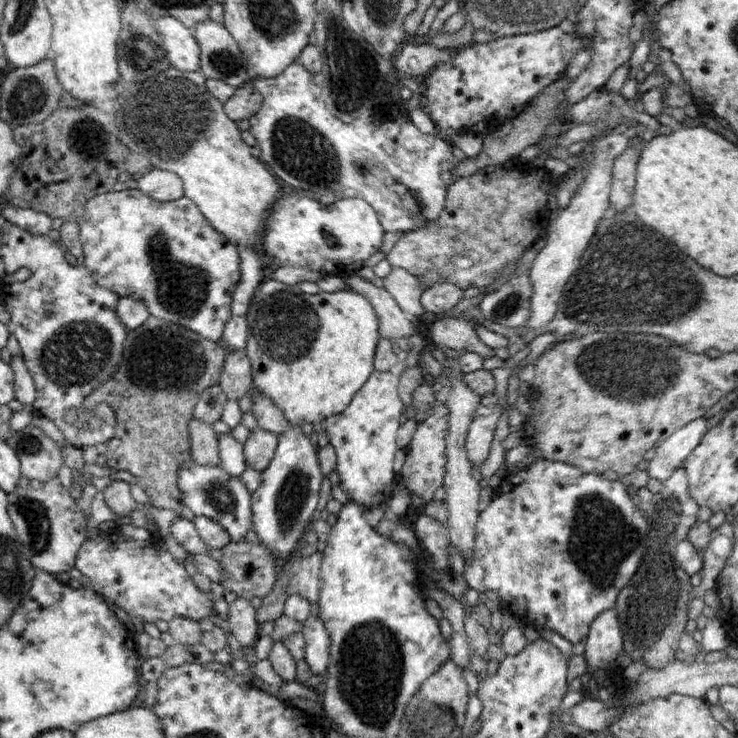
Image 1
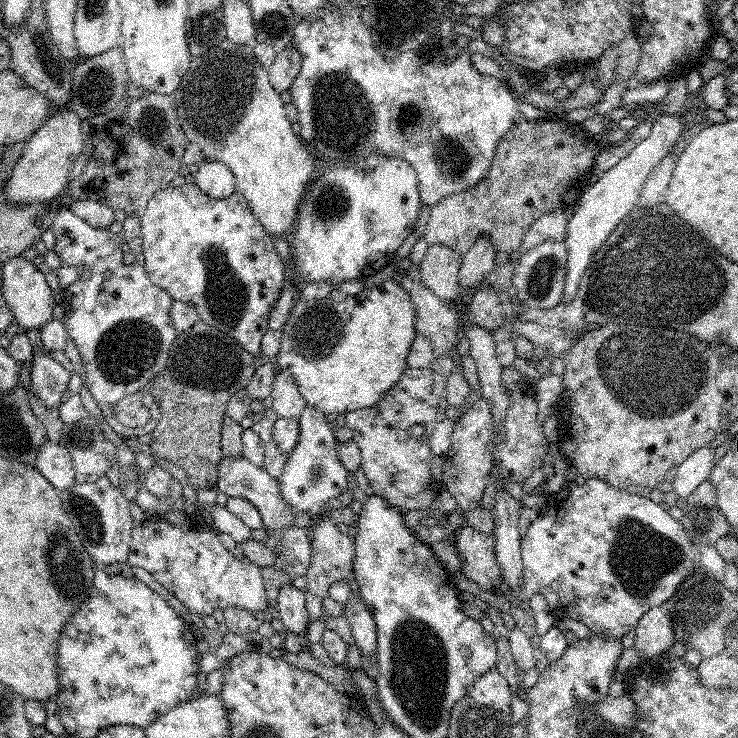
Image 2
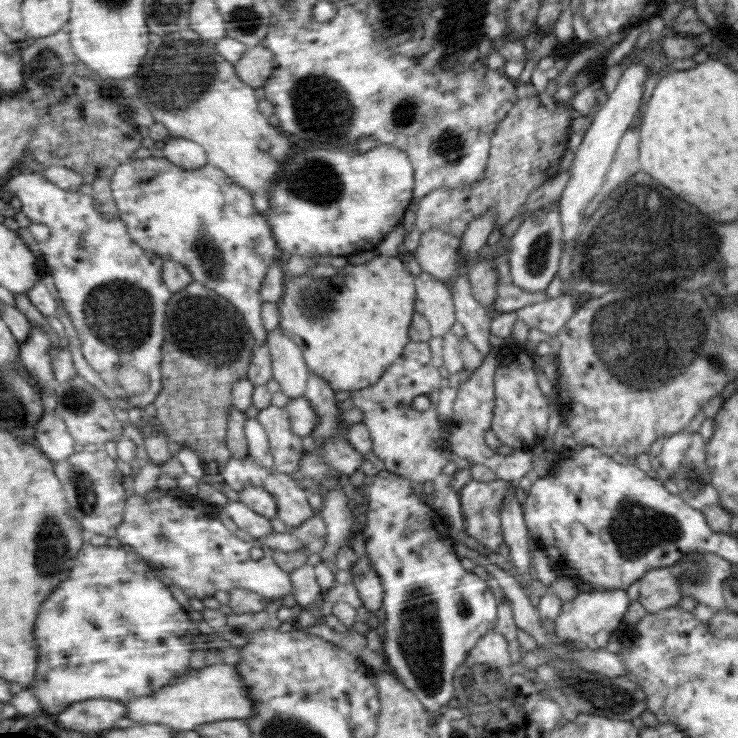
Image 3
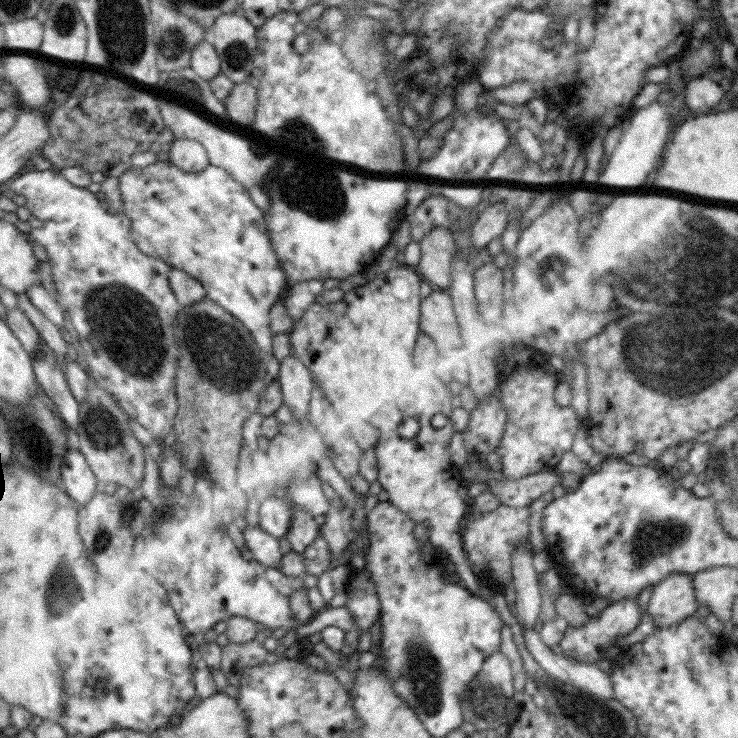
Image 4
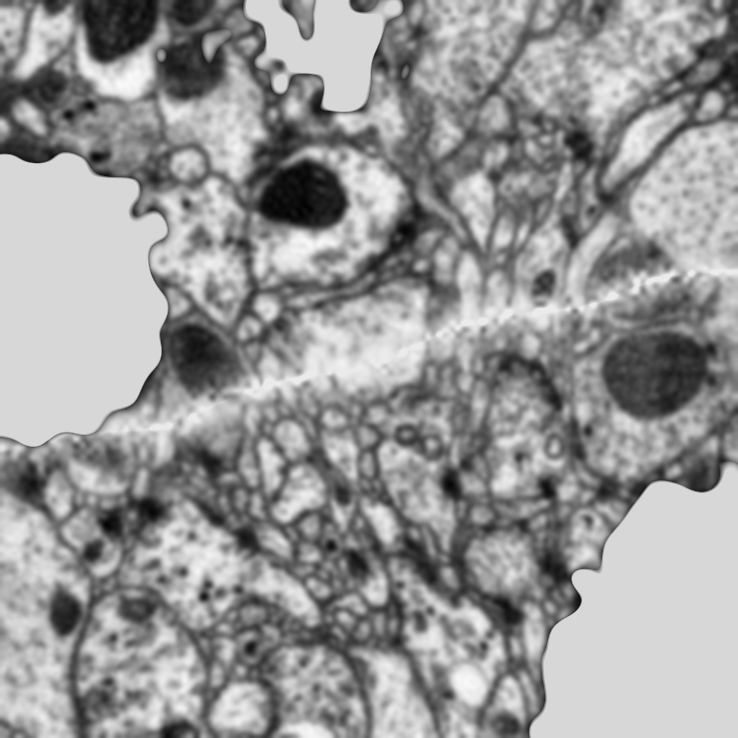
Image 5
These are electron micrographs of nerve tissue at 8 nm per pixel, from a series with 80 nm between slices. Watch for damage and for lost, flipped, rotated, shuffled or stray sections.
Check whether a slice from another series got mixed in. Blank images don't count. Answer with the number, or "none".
none

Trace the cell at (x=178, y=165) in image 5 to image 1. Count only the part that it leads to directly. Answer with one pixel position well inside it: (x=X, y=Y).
(x=163, y=186)

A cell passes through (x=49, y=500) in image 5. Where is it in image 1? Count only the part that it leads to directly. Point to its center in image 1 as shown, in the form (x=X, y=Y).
(x=0, y=460)

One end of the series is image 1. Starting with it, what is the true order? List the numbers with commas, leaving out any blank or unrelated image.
1, 2, 3, 4, 5

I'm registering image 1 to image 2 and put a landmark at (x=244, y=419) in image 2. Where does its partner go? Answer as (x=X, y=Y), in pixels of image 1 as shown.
(x=219, y=428)

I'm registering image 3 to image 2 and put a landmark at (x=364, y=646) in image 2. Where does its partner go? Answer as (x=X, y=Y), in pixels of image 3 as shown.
(x=373, y=612)

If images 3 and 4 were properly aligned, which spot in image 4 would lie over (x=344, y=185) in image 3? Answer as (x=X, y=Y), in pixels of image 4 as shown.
(x=345, y=192)

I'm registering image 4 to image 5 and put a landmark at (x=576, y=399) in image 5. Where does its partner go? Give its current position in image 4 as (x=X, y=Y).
(x=594, y=377)

